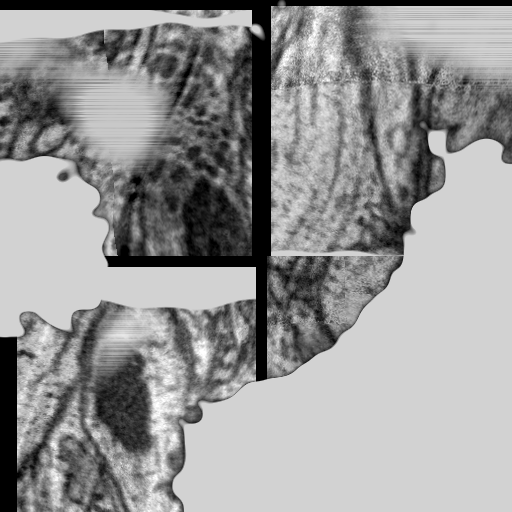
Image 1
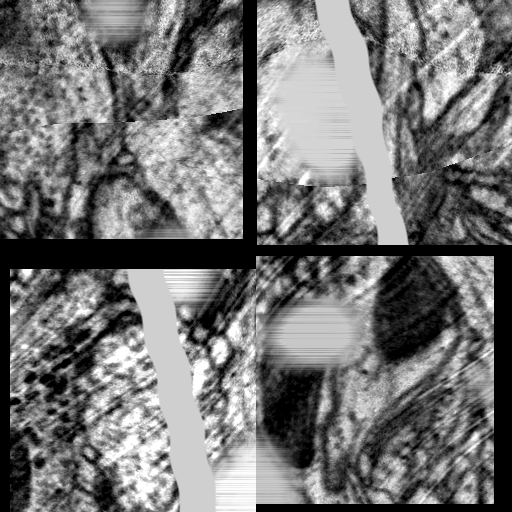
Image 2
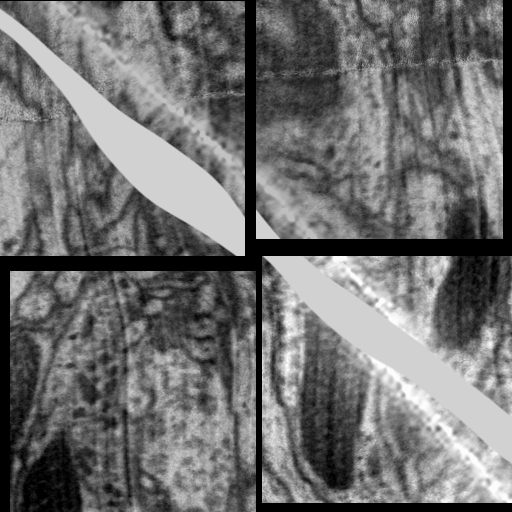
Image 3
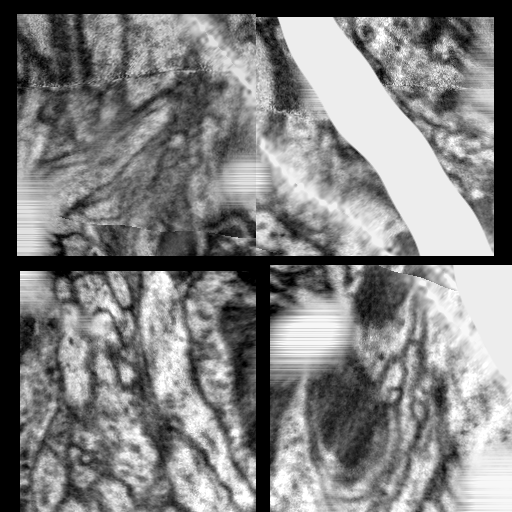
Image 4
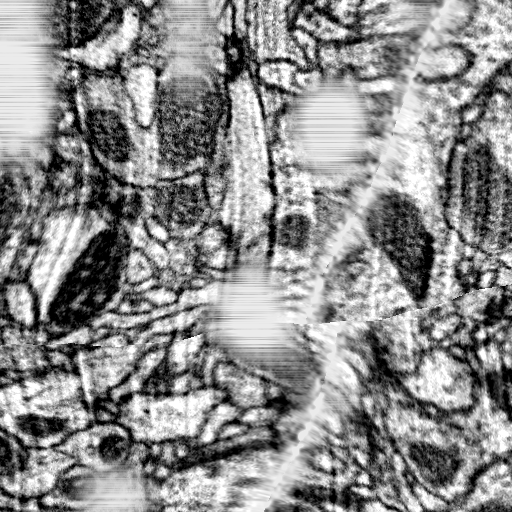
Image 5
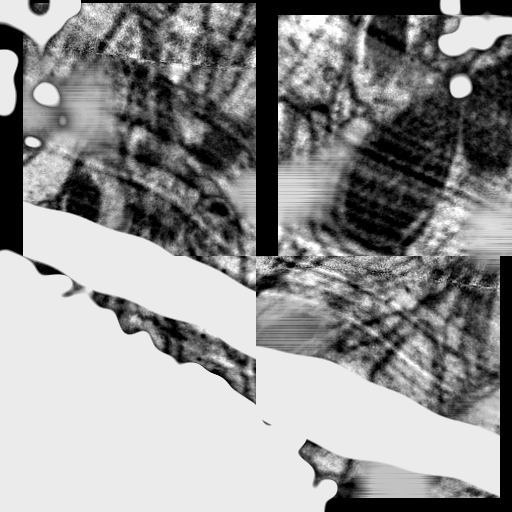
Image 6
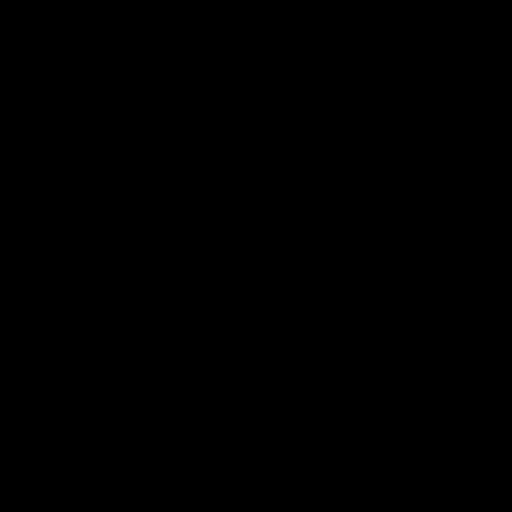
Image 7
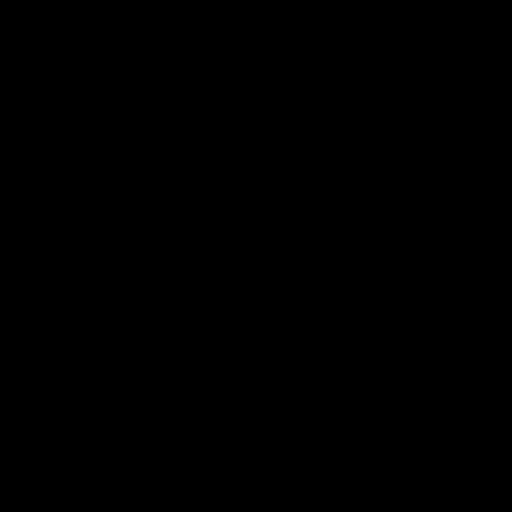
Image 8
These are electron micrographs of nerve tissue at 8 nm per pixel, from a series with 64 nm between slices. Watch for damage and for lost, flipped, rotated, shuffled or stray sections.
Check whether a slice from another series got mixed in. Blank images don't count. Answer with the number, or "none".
5

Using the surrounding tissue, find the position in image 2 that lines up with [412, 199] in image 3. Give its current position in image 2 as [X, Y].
[97, 188]

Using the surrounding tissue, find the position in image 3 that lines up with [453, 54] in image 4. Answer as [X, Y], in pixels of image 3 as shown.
[462, 21]

